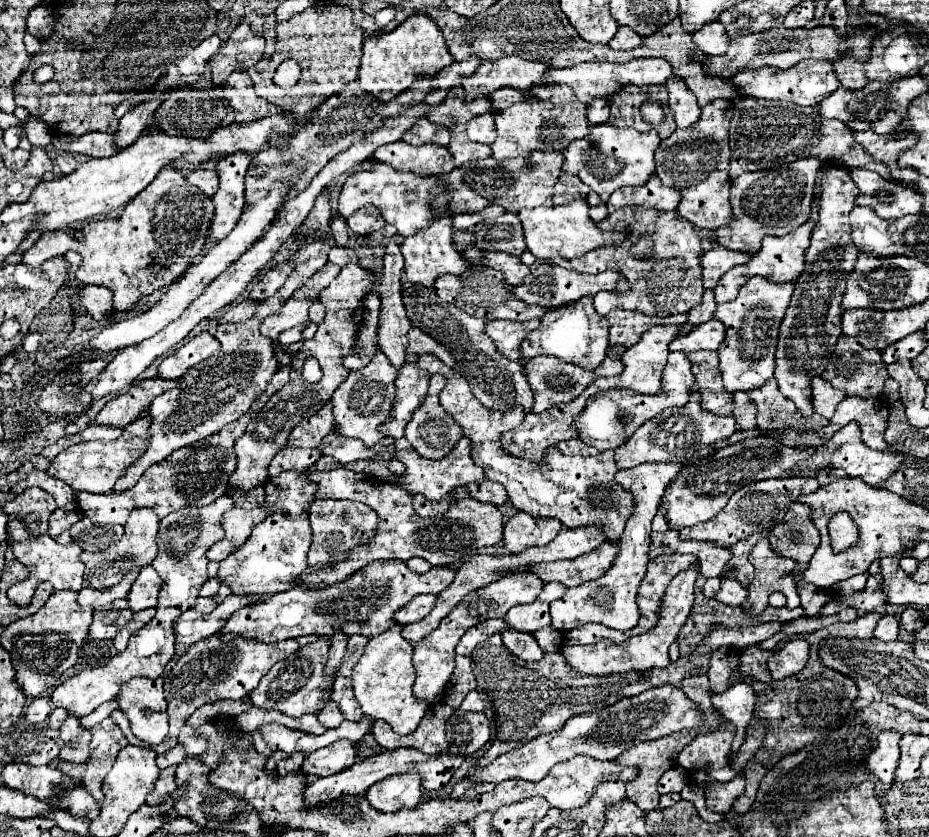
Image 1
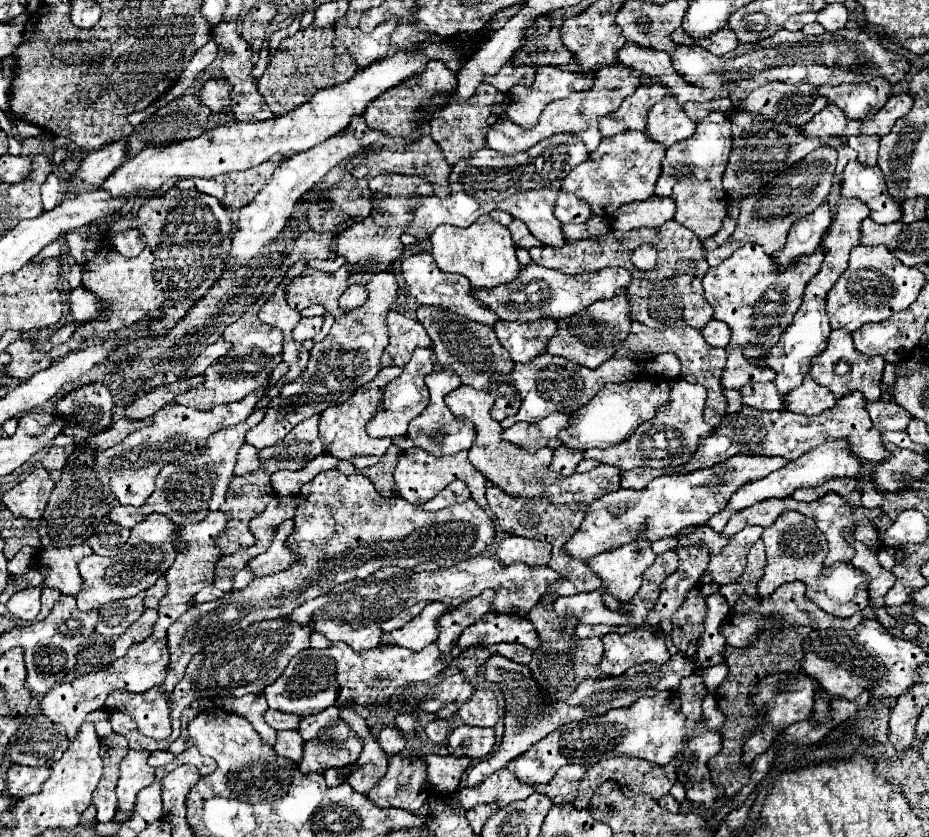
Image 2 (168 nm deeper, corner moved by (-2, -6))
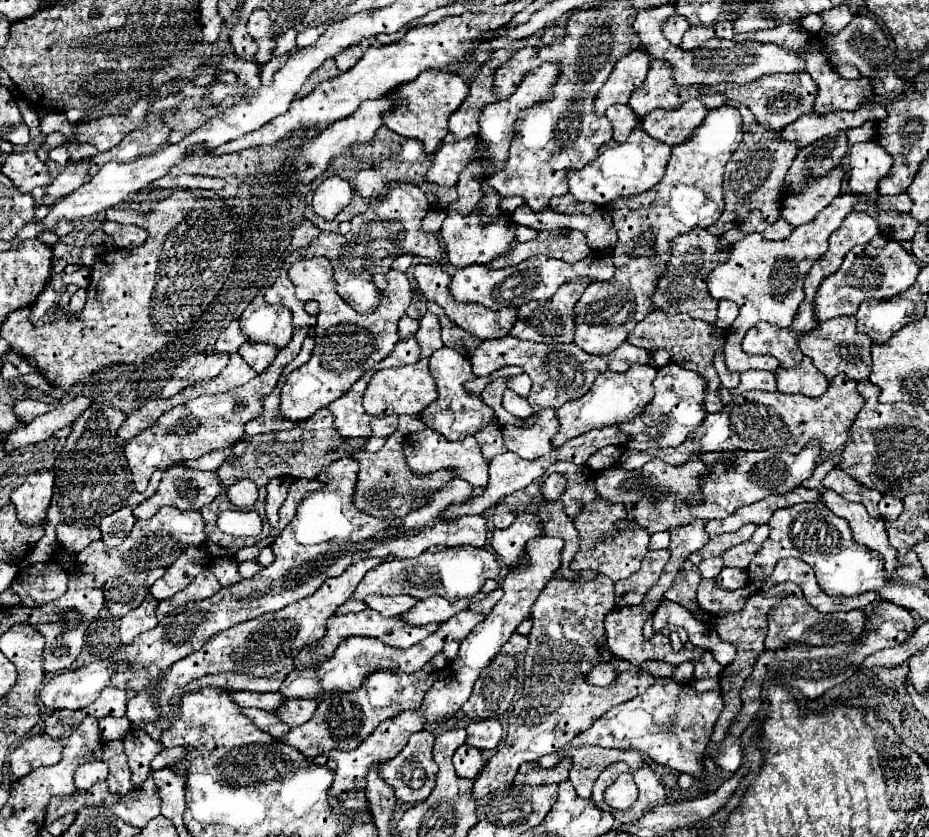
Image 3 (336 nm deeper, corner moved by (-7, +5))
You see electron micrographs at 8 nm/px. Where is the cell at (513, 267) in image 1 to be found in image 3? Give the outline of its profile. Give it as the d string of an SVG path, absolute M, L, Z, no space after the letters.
M476 209L472 215L446 213L440 235L444 241L444 251L446 251L452 267L460 269L460 267L466 267L472 263L490 263L496 257L508 253L508 249L516 243L516 227L518 225L510 217L498 215L486 225L482 225L480 219L482 219L482 209Z

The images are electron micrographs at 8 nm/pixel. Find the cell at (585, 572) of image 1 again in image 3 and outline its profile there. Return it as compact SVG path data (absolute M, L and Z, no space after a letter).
M452 547L444 549L440 553L422 553L416 559L394 559L380 563L378 567L370 569L360 585L356 587L356 593L352 595L354 599L366 599L368 595L412 595L416 599L426 599L432 595L440 595L448 601L458 601L458 599L470 599L476 595L476 591L482 589L486 579L500 579L500 565L492 551L482 549L482 547Z

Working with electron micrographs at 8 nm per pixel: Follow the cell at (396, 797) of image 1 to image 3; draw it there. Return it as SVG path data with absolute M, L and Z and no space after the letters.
M418 731L410 737L408 745L402 749L400 755L380 765L380 779L384 779L394 789L398 801L420 803L434 789L434 777L438 773L438 765L432 759L432 747L434 747L434 735L430 731Z

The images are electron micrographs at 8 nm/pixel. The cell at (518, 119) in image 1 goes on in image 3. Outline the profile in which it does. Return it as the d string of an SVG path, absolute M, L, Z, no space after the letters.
M640 49L624 55L620 61L616 61L608 81L602 85L602 89L598 91L596 101L594 101L594 109L596 109L598 117L602 117L606 113L606 109L614 103L628 103L630 95L644 83L648 67L650 67L650 59Z

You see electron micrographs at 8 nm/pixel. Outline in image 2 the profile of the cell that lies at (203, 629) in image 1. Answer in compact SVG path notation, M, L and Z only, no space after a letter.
M337 470L321 472L311 482L303 484L293 522L295 526L287 538L287 546L299 554L297 562L277 574L255 578L243 590L231 590L223 598L191 606L167 630L167 648L171 654L167 680L141 694L131 694L127 690L111 692L105 702L109 712L127 712L145 736L163 740L171 734L169 694L183 678L191 656L203 646L227 636L231 630L247 628L253 622L287 618L303 602L327 594L337 584L367 578L385 566L415 568L423 558L433 560L439 566L451 566L481 554L495 538L493 520L489 520L485 510L471 498L437 512L425 512L421 506L411 504L401 496L379 496L371 480L363 474L345 476Z

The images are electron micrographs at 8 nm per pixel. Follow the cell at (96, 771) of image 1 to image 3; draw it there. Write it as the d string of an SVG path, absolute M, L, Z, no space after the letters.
M114 743L104 745L104 757L102 757L102 761L104 761L104 763L108 765L108 769L110 769L110 775L108 775L108 779L106 779L110 793L126 795L128 791L136 789L136 785L132 785L132 781L130 781L128 759L126 759L126 755L120 751L118 745L114 745Z

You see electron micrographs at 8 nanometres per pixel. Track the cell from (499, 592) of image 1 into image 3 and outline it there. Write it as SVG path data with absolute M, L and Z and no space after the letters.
M490 581L484 583L484 587L472 597L472 599L461 599L455 602L446 601L444 597L428 597L416 603L410 611L406 611L402 617L410 625L426 625L426 623L444 623L454 614L468 609L471 602L478 602L484 599L484 595L490 593Z

